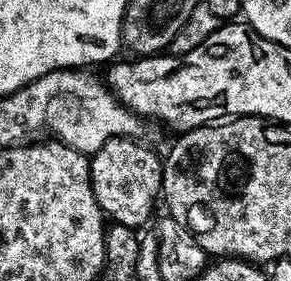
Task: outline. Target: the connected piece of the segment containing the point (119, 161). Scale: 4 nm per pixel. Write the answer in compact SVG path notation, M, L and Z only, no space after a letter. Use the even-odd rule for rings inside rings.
M114 137L105 142L100 150L90 156L88 169L92 179L94 198L109 221L121 224L132 229L139 229L139 224L144 224L152 216L152 207L156 204L156 196L161 195L160 183L164 177L161 157L155 156L146 145L140 144L139 139Z

